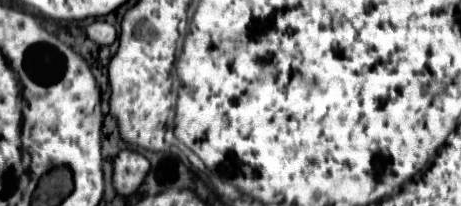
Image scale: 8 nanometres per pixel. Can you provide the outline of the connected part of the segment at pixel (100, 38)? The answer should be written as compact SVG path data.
M97 20L97 22L87 26L87 36L97 44L107 44L109 46L109 44L113 44L117 40L117 30L115 30L113 24Z

